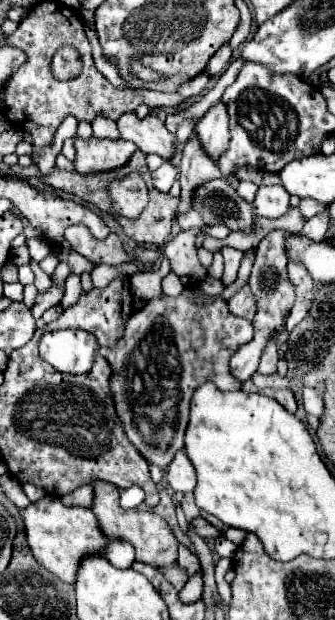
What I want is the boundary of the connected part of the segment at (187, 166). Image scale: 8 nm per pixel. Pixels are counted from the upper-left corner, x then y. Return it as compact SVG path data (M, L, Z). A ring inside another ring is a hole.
M194 132L194 136L186 142L186 148L182 154L182 164L180 164L182 194L180 194L178 216L186 214L192 208L194 190L198 190L198 186L202 186L214 178L222 178L222 174L220 174L218 166L214 166L214 162L210 162L210 158L204 154L202 144Z

